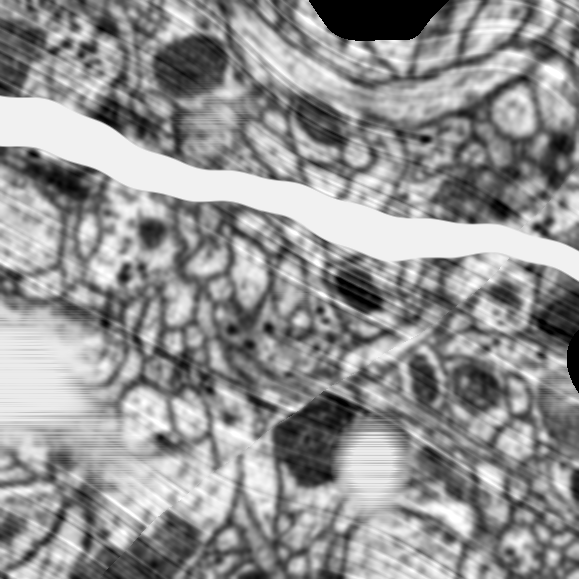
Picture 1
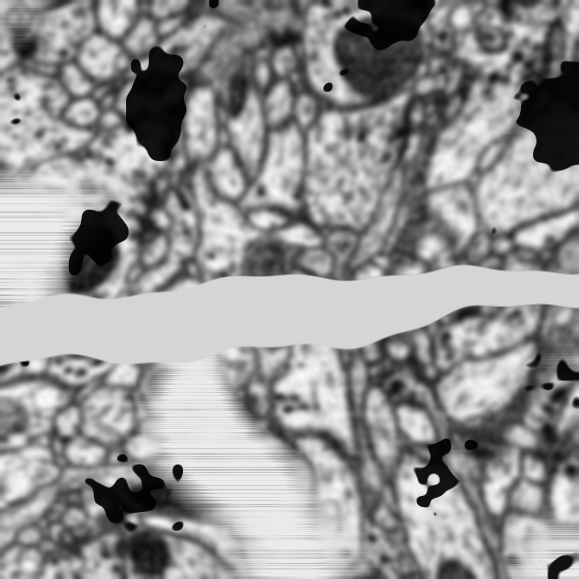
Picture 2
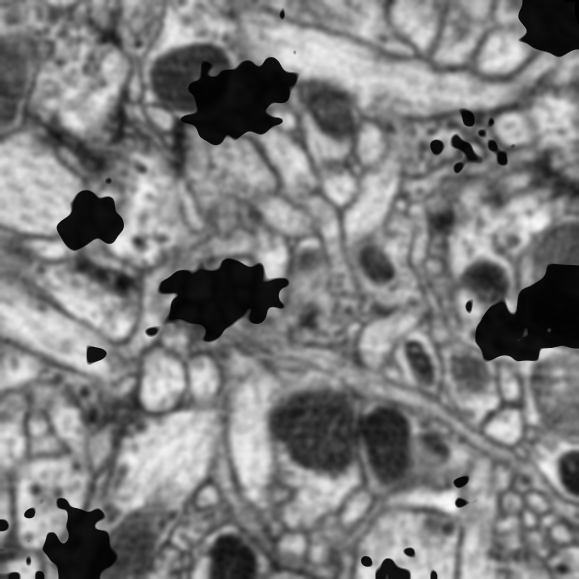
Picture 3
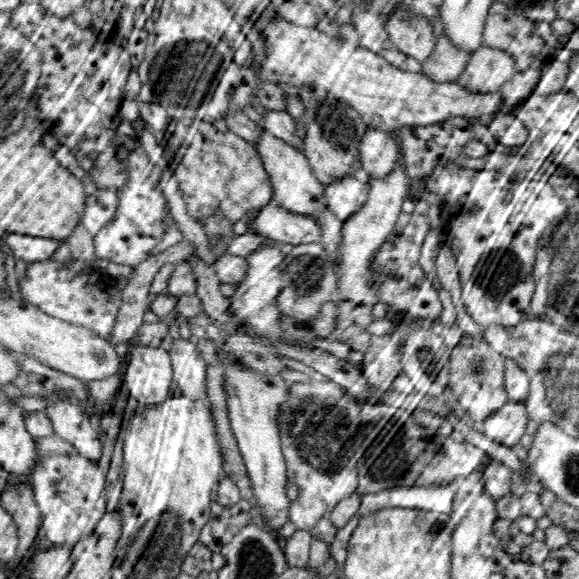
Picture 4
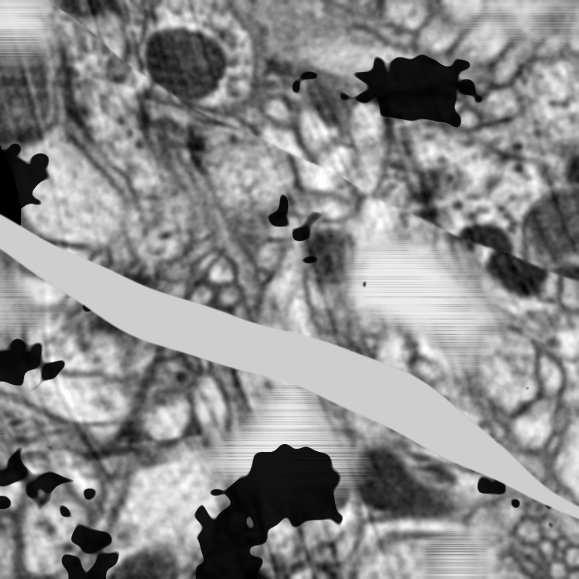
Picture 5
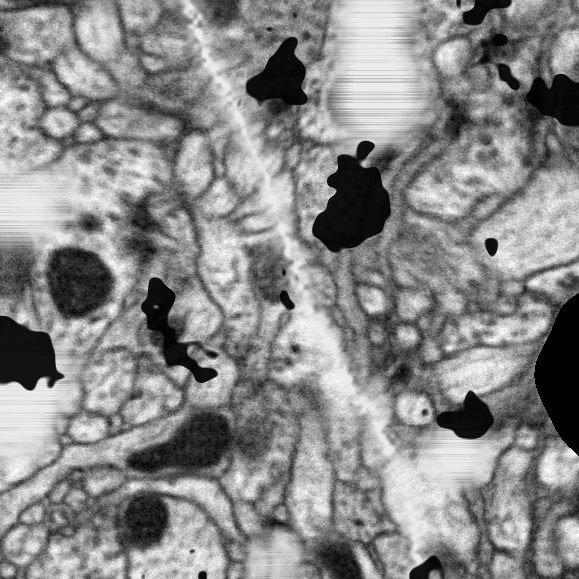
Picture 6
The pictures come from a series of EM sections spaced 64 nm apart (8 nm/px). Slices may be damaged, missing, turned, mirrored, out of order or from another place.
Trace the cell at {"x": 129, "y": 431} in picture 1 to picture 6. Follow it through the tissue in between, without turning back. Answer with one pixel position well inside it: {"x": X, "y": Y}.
{"x": 411, "y": 408}

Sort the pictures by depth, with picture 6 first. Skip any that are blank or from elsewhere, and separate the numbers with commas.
6, 2, 5, 4, 3, 1

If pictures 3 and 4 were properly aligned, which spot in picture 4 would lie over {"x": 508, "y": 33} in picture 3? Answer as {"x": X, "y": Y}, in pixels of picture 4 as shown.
{"x": 497, "y": 47}

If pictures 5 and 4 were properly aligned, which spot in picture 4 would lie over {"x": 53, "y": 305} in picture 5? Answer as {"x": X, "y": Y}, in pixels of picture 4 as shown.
{"x": 41, "y": 259}

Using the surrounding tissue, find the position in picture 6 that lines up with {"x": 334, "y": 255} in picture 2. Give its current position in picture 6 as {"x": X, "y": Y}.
{"x": 333, "y": 271}

